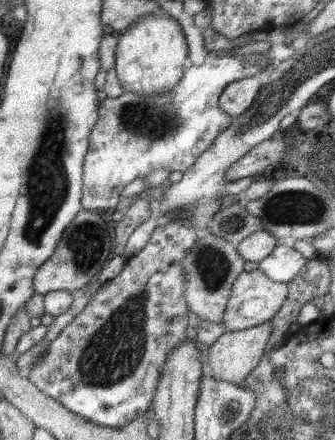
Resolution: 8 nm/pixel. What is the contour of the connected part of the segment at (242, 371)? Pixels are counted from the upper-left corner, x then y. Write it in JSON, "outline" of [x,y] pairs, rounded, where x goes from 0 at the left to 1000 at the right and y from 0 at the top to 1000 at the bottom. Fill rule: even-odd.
{"outline":[[[803,730],[725,752],[672,752],[621,789],[612,848],[636,861],[716,880],[716,870],[728,868],[746,843],[776,823],[812,752]]]}

